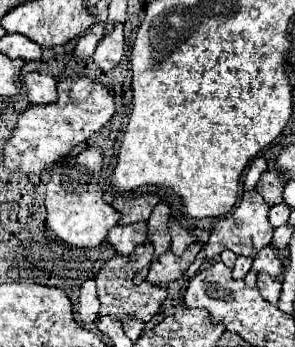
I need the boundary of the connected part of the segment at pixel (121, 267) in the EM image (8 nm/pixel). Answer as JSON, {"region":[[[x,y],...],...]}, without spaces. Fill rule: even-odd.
{"region":[[[145,242],[145,244],[137,246],[131,256],[119,256],[119,254],[113,256],[113,258],[99,270],[99,274],[97,274],[95,278],[97,294],[99,302],[101,302],[99,316],[111,314],[111,316],[115,316],[115,318],[119,318],[119,320],[137,318],[137,320],[149,322],[149,320],[157,314],[161,302],[163,302],[165,296],[167,296],[167,290],[165,290],[165,288],[159,288],[159,286],[151,286],[149,282],[141,282],[141,284],[135,284],[135,282],[133,282],[133,276],[135,276],[141,268],[145,268],[151,260],[153,260],[153,246],[151,246],[151,242]]]}

